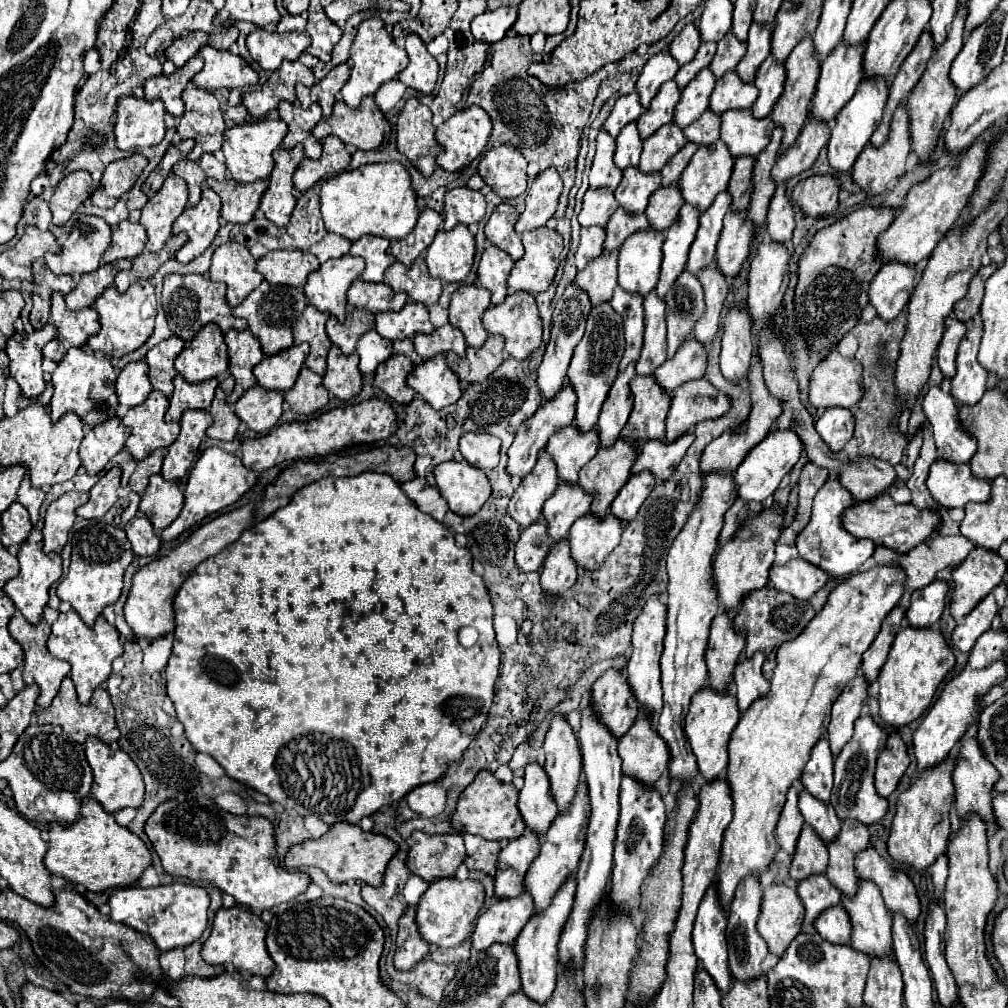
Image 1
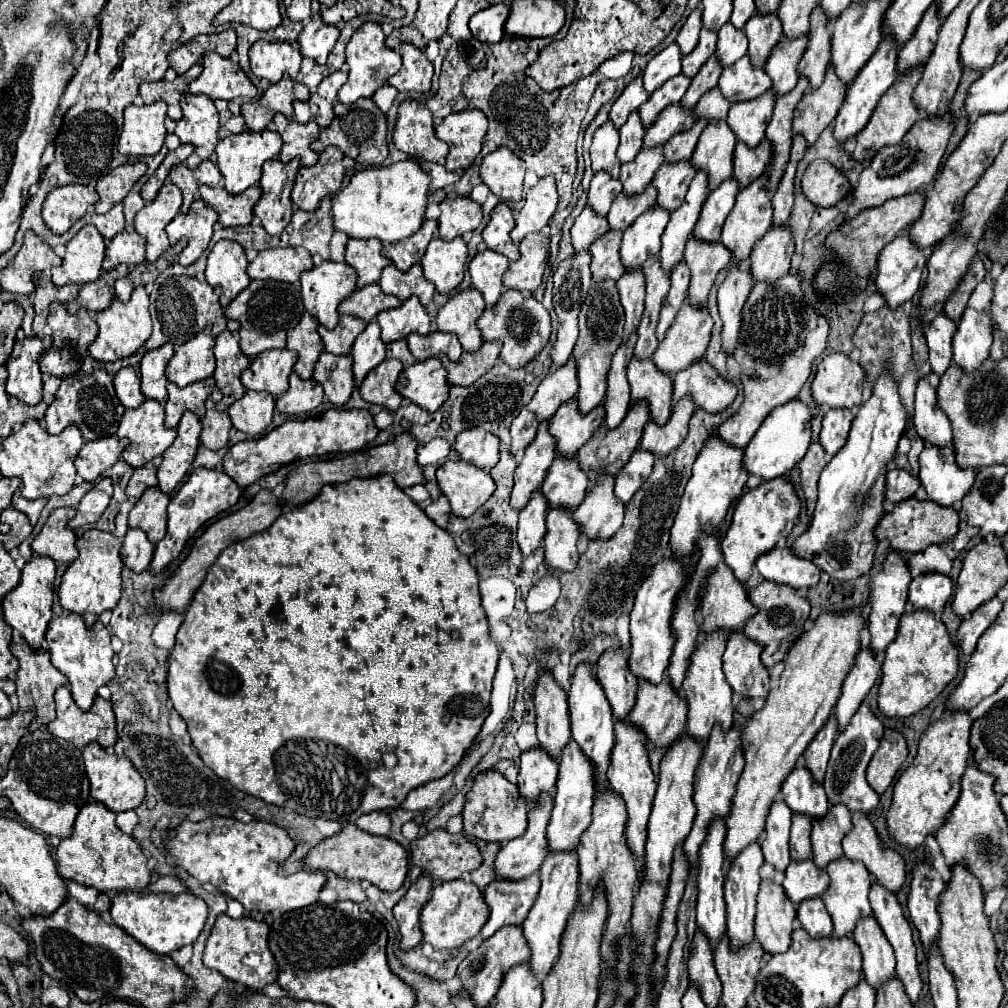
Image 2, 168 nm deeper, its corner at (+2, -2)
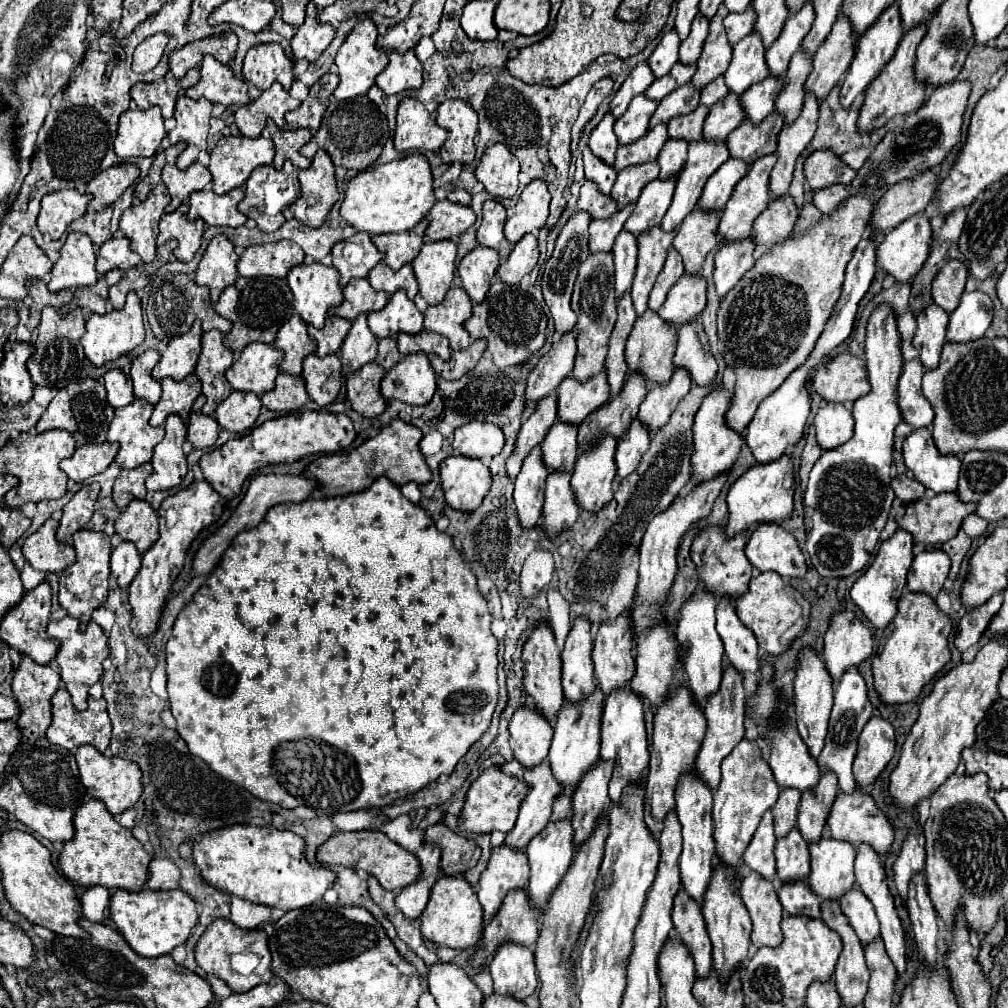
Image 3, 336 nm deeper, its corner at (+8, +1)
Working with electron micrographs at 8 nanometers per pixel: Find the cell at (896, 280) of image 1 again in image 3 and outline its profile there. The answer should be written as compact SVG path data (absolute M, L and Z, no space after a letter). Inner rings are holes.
M919 212L897 228L887 232L877 246L877 268L881 268L887 276L893 276L895 282L909 282L921 270L923 262L929 256L929 242L931 242L931 226L925 212Z

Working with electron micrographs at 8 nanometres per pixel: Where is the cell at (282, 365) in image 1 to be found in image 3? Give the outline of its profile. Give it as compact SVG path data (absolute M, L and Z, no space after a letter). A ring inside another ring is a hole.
M249 344L239 360L227 370L225 378L229 380L233 390L265 394L273 390L275 378L279 374L279 364L283 362L283 354L271 344Z

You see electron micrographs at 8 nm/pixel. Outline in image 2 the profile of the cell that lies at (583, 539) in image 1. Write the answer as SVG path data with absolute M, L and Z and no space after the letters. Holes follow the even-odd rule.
M601 475L597 477L597 483L587 489L587 497L581 501L579 509L573 511L573 519L581 525L581 531L589 539L607 539L607 537L613 537L623 525L623 511L625 511L625 505L613 495L613 477Z

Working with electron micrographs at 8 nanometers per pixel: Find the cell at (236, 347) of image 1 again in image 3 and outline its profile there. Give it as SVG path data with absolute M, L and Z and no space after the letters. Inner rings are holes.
M219 330L205 332L201 342L201 356L195 368L195 374L203 384L203 394L207 396L203 414L213 414L215 408L233 392L225 378L225 372L231 366L233 352L223 344L223 334Z

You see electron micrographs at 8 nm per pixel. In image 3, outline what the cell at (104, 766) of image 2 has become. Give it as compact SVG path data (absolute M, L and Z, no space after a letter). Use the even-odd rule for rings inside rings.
M83 744L77 750L75 758L79 764L79 776L81 776L81 782L87 790L87 794L91 798L105 802L105 806L111 814L121 814L123 810L131 808L139 800L143 788L141 788L141 770L135 762L119 758L119 756L107 758L103 752L99 752L97 748L93 748L89 744Z

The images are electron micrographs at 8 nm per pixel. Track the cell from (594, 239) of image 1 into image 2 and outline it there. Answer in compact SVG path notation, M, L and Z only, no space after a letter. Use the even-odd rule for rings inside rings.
M585 205L581 215L575 219L573 227L571 227L571 239L573 239L573 247L575 251L583 251L589 249L589 245L601 237L603 233L607 233L609 225L607 225L607 217L599 217L591 205Z

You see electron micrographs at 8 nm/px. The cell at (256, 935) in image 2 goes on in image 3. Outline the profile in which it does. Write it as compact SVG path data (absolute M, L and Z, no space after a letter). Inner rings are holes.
M217 918L207 926L207 930L203 932L203 936L199 938L199 942L195 946L195 960L207 974L215 974L217 978L225 980L233 988L233 992L247 992L247 990L255 988L257 984L267 984L273 978L271 954L269 954L269 948L267 948L265 930L243 930L227 918ZM237 952L255 952L255 954L261 956L259 966L249 976L243 976L243 974L239 974L231 968L231 964L229 964L231 954L237 954Z

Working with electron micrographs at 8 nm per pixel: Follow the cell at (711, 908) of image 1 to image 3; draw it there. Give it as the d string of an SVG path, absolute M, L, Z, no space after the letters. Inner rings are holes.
M685 774L685 782L681 782L681 790L677 790L677 818L683 826L683 854L679 860L681 868L681 884L685 892L697 902L703 904L703 896L709 888L713 876L713 858L715 858L715 842L713 842L713 794L705 782L697 782L693 774Z

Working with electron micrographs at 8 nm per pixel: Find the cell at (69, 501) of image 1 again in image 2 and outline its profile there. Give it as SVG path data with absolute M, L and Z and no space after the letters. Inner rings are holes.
M55 509L47 523L43 525L41 533L31 543L31 549L37 555L51 557L57 563L73 563L77 557L75 547L75 533L67 527L67 521L75 517L75 509Z

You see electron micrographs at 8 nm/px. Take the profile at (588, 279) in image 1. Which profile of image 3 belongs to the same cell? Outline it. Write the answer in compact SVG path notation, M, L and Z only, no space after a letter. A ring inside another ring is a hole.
M625 206L625 210L619 210L613 214L613 218L607 220L593 220L589 226L589 252L611 252L617 234L623 230L625 220L631 216L633 206Z

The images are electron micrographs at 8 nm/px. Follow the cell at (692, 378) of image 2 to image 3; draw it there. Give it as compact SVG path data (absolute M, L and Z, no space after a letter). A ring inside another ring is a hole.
M691 322L677 332L675 368L685 368L697 386L711 386L717 380L717 362L709 352L709 342L701 322Z

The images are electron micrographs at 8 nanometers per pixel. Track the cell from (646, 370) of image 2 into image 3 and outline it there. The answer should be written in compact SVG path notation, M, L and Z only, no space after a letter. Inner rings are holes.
M647 310L647 314L643 314L641 318L637 318L625 346L625 362L629 366L629 372L641 374L647 382L653 382L653 384L661 384L661 386L669 384L675 372L675 366L671 362L675 354L675 344L677 344L675 332L677 332L675 326L669 326L663 318L659 318L659 314L651 310Z

